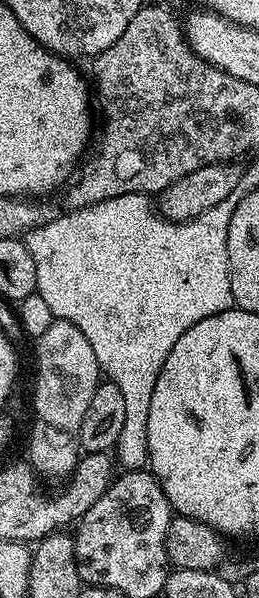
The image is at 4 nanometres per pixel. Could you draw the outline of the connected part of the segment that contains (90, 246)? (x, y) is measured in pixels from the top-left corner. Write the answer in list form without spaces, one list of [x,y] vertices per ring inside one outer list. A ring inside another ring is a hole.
[[[235,191],[219,206],[211,206],[211,210],[203,210],[194,220],[168,220],[162,216],[158,205],[153,204],[144,192],[139,194],[119,194],[119,198],[107,198],[103,202],[95,202],[91,206],[83,206],[66,211],[66,216],[54,215],[39,228],[33,228],[24,233],[23,241],[27,250],[35,260],[35,278],[37,279],[36,295],[51,306],[51,314],[59,320],[71,322],[79,330],[83,330],[83,338],[91,342],[91,350],[95,350],[95,358],[101,367],[104,379],[110,384],[123,390],[124,421],[123,430],[119,433],[119,442],[115,449],[115,460],[122,469],[141,470],[148,465],[149,451],[147,450],[147,414],[151,410],[151,393],[155,391],[155,381],[159,379],[159,370],[163,370],[163,362],[167,362],[167,354],[171,354],[171,346],[195,326],[195,322],[203,322],[203,318],[211,318],[211,314],[219,314],[223,310],[234,307],[231,294],[231,278],[227,262],[227,226],[231,226],[231,214],[235,214],[235,206],[239,206],[242,193]]]

